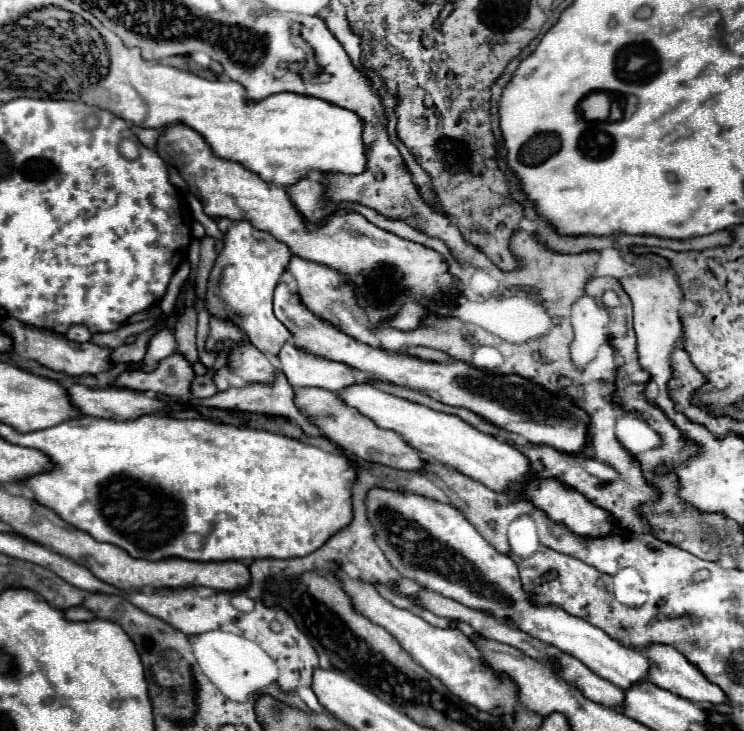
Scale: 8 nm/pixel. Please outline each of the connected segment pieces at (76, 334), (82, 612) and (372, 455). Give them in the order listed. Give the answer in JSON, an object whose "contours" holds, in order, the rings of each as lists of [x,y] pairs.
{"contours":[[[[74,325],[74,327],[70,327],[66,331],[66,337],[70,341],[76,341],[76,343],[86,343],[86,341],[90,341],[92,335],[90,335],[90,331],[84,325]]],[[[70,607],[68,611],[64,611],[64,615],[66,615],[66,619],[70,619],[70,621],[90,621],[90,619],[94,617],[94,613],[90,613],[90,611],[84,609],[84,607]]],[[[296,389],[296,405],[348,457],[354,457],[360,463],[380,463],[402,471],[424,469],[422,455],[414,447],[408,447],[408,443],[404,443],[404,439],[400,439],[396,431],[384,431],[382,427],[376,427],[372,419],[368,419],[366,415],[360,415],[360,411],[352,411],[352,407],[344,407],[344,399],[340,399],[338,393],[324,391],[324,389]]]]}

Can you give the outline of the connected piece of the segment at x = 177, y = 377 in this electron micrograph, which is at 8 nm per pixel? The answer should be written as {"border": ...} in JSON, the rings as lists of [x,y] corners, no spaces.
{"border":[[[174,351],[170,357],[162,359],[154,371],[124,371],[118,375],[116,383],[132,391],[144,389],[172,399],[188,399],[192,379],[192,365],[188,359],[184,359],[184,355]]]}

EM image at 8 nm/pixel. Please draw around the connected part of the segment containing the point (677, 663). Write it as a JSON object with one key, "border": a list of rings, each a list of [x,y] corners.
{"border":[[[650,645],[650,647],[646,647],[644,653],[646,653],[646,657],[652,663],[652,669],[648,673],[648,679],[654,685],[658,685],[658,687],[662,687],[662,689],[666,689],[666,691],[682,697],[682,699],[688,699],[692,703],[720,705],[720,703],[726,703],[728,701],[726,693],[720,687],[716,687],[716,683],[708,681],[706,675],[696,665],[692,665],[682,653],[678,653],[674,647],[670,647],[670,645]]]}

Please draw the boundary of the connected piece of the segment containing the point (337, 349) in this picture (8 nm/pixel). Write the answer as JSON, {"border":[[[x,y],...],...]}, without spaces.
{"border":[[[284,275],[274,291],[274,313],[290,329],[296,347],[334,359],[334,361],[348,363],[362,373],[372,373],[368,375],[372,379],[426,393],[432,399],[442,401],[446,405],[470,409],[478,413],[480,417],[488,419],[492,425],[508,433],[516,433],[534,445],[550,445],[550,447],[556,447],[558,451],[576,453],[576,455],[588,449],[588,439],[590,439],[588,413],[582,407],[578,407],[570,397],[564,397],[558,393],[552,395],[550,391],[546,391],[544,387],[540,387],[538,383],[526,377],[494,375],[494,373],[476,369],[464,361],[432,363],[432,361],[412,359],[412,357],[390,353],[390,351],[374,349],[370,345],[364,345],[352,339],[350,335],[344,335],[344,331],[324,323],[324,319],[314,315],[304,303],[300,301],[292,303],[294,297],[296,297],[296,289]]]}

